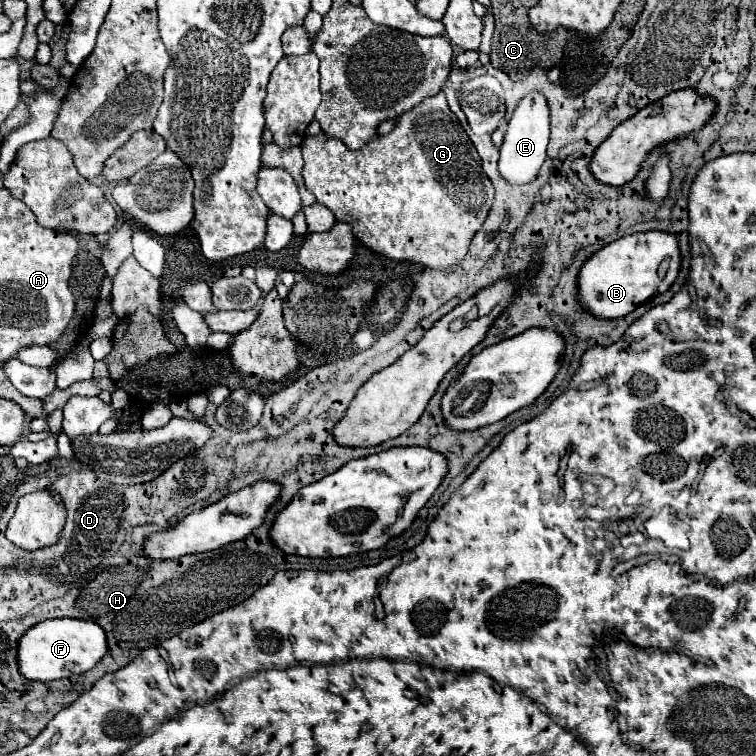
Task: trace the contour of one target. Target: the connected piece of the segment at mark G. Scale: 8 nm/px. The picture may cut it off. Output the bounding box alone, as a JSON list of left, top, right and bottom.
[302,91,494,269]

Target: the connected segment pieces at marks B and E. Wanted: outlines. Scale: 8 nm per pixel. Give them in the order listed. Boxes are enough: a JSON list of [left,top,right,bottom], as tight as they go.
[[578,231,680,319],[498,91,550,183]]

